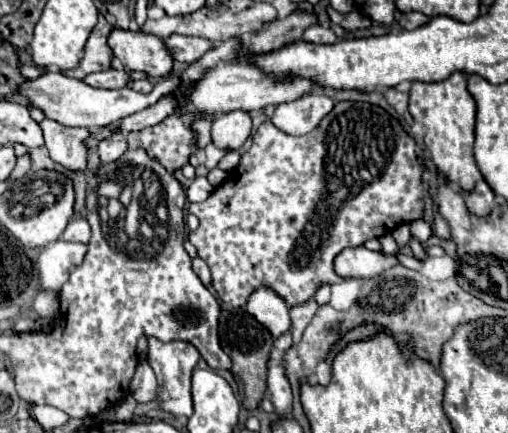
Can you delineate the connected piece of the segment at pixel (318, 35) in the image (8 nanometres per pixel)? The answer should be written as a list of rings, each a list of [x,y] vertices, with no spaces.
[[[311,25],[305,29],[303,41],[309,41],[309,43],[335,43],[337,41],[337,35],[333,33],[331,27],[321,27],[321,25]]]

